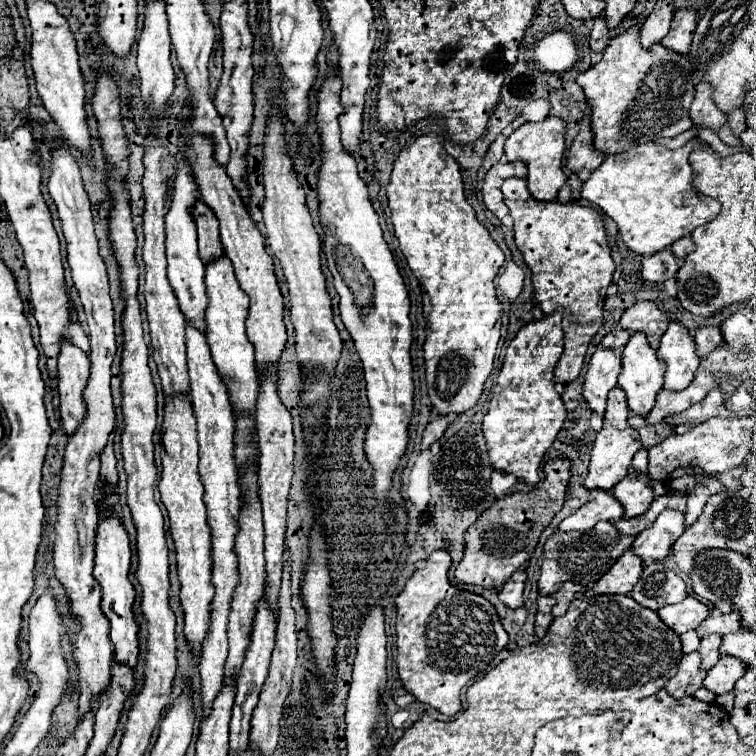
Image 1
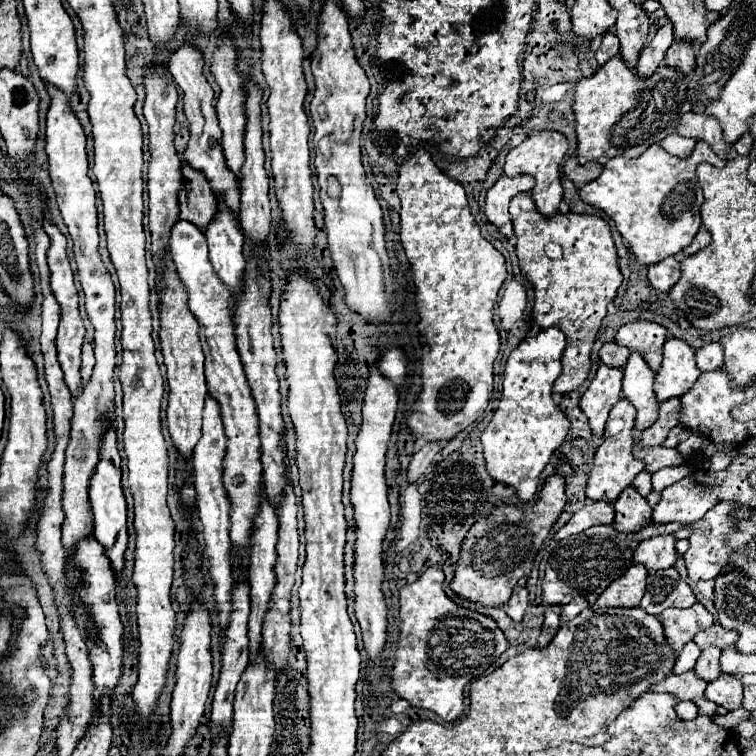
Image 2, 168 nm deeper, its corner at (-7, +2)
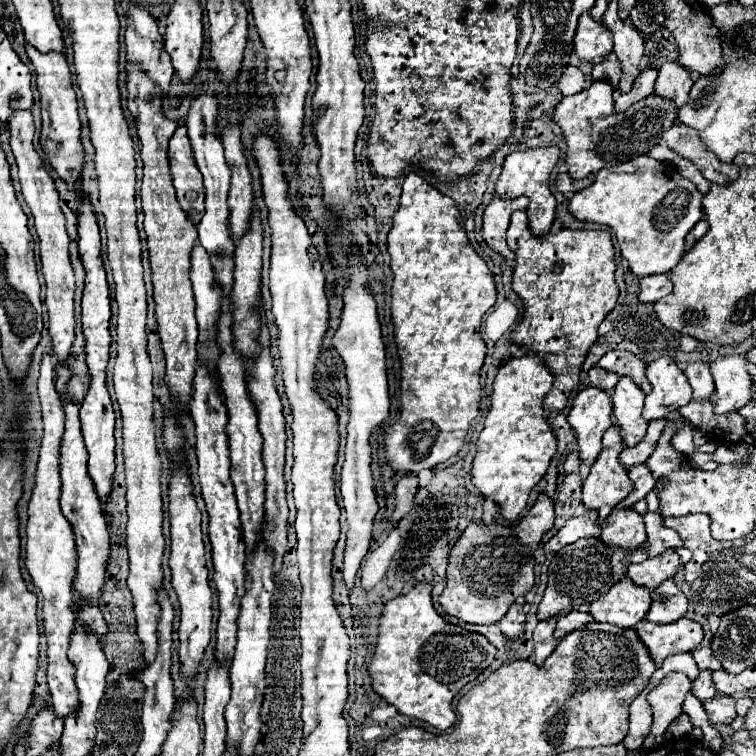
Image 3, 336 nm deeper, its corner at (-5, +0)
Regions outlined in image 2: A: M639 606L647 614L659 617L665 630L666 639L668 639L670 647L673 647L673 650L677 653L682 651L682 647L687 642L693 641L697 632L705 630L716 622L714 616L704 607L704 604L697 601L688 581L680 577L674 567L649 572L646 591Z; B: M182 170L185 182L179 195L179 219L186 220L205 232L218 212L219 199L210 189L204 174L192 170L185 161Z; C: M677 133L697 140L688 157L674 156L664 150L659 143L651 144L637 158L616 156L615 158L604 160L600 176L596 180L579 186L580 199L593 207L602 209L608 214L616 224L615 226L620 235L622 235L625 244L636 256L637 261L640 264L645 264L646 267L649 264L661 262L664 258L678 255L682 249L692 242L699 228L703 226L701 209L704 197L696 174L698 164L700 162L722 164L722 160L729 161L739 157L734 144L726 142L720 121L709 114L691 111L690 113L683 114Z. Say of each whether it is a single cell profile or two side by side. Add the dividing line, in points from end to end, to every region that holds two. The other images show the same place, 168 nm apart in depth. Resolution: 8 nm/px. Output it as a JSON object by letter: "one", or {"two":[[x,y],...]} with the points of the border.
{"A":{"two":[[696,600],[688,607],[670,606],[659,617]]},"B":"one","C":{"two":[[697,141],[699,139],[705,141],[722,159]]}}

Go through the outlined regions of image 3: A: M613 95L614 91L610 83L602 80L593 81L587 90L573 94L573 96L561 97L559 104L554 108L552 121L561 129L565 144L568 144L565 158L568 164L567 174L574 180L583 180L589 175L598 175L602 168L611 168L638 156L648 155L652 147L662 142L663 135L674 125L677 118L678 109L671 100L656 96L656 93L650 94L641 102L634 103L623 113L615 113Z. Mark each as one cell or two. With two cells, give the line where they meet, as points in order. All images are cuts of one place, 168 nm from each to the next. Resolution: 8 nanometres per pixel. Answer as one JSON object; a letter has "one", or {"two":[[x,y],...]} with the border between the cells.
{"A":"one"}

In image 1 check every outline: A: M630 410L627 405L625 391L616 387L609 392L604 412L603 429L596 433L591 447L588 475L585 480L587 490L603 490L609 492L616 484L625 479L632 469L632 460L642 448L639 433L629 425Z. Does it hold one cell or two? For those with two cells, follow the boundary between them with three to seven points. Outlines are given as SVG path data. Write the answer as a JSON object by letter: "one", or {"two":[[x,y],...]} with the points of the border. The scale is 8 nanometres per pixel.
{"A":"one"}

